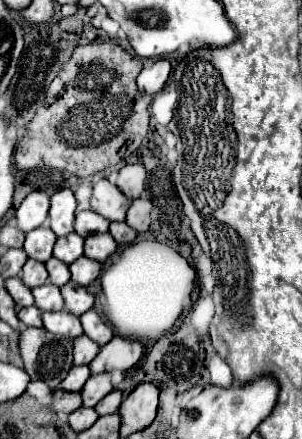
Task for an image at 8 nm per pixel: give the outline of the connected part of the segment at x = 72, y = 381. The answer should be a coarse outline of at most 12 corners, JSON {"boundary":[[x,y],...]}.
{"boundary":[[73,366],[61,382],[63,390],[79,392],[91,372],[87,366]]}

